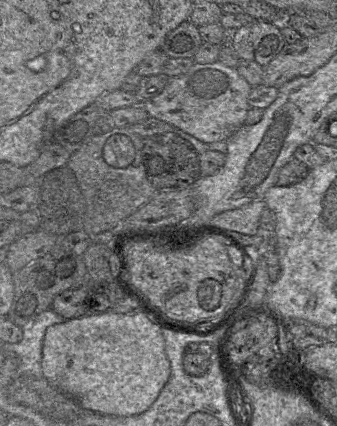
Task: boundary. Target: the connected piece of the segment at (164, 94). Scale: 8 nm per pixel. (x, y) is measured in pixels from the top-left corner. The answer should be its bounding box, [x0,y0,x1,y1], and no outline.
[140,61,251,143]

